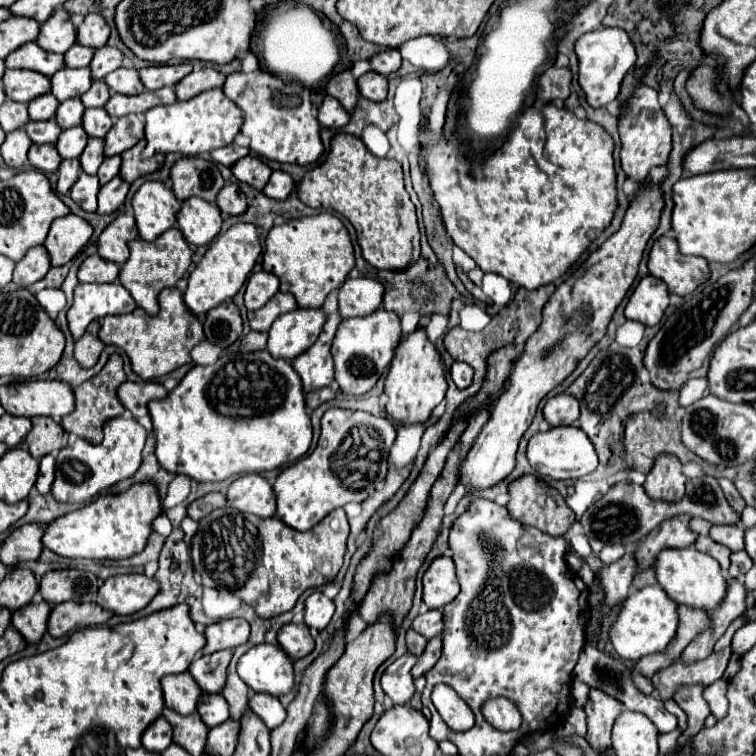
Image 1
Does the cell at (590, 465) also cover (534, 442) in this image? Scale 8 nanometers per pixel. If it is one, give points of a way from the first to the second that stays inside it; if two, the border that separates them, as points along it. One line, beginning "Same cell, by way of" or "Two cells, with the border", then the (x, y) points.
Same cell, by way of (570, 447)

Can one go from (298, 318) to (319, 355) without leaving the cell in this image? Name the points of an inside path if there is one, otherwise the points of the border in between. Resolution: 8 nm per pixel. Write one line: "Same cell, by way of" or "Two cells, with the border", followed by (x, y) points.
Two cells, with the border (292, 361), (315, 344), (317, 337), (319, 337), (323, 330), (323, 325), (327, 322), (328, 316)

